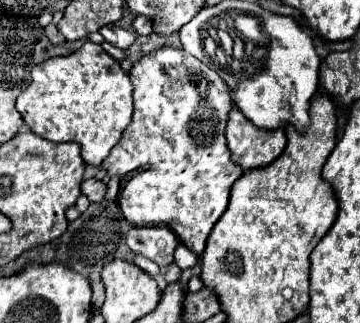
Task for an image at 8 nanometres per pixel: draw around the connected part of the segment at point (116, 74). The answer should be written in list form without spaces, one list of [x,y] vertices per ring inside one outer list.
[[[87,41],[81,49],[67,57],[51,57],[31,71],[31,83],[29,87],[17,97],[17,111],[23,115],[23,121],[27,127],[41,135],[43,139],[63,143],[63,141],[75,141],[81,145],[81,157],[89,165],[101,165],[101,161],[109,155],[111,147],[121,139],[121,133],[131,121],[133,113],[133,99],[131,99],[131,79],[121,69],[119,61],[115,61],[111,55],[103,51],[101,45],[95,45]]]

